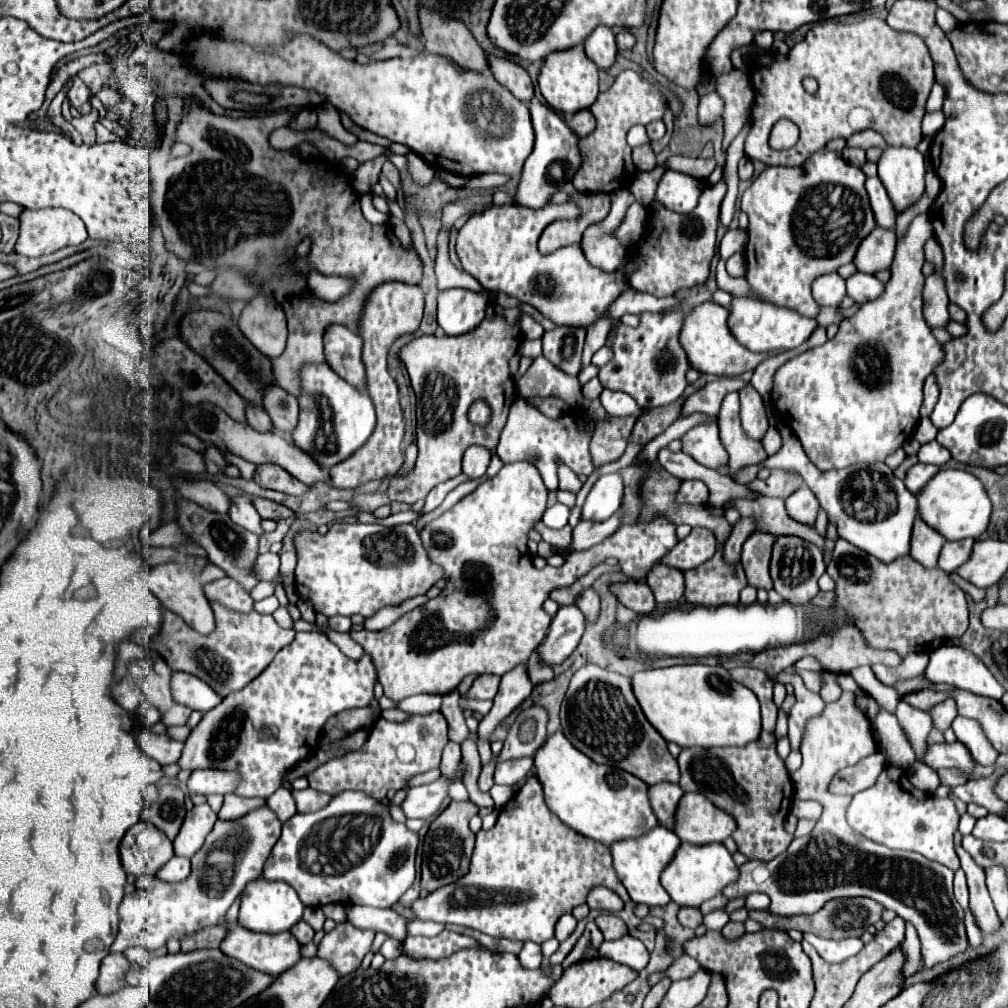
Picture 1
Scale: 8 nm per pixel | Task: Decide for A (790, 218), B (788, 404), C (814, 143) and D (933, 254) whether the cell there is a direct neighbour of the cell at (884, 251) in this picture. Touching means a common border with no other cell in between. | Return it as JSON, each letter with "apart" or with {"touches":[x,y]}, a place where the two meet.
{"A":{"touches":[862,242]},"B":{"touches":[894,253]},"C":"apart","D":"apart"}

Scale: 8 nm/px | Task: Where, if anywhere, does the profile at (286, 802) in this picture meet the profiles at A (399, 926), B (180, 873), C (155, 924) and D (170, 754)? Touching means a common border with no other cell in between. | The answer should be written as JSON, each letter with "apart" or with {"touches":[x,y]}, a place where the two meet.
{"A":"apart","B":"apart","C":{"touches":[274,813]},"D":"apart"}

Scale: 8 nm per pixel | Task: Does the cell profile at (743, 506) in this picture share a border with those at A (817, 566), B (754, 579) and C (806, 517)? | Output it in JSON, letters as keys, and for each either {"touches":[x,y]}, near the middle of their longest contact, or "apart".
{"A":{"touches":[802,539]},"B":{"touches":[765,532]},"C":{"touches":[794,518]}}

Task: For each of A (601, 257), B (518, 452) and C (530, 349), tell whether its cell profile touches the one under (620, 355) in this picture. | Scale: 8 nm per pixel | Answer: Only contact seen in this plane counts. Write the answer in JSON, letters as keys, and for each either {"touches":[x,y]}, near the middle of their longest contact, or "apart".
{"A":"apart","B":"apart","C":"apart"}

